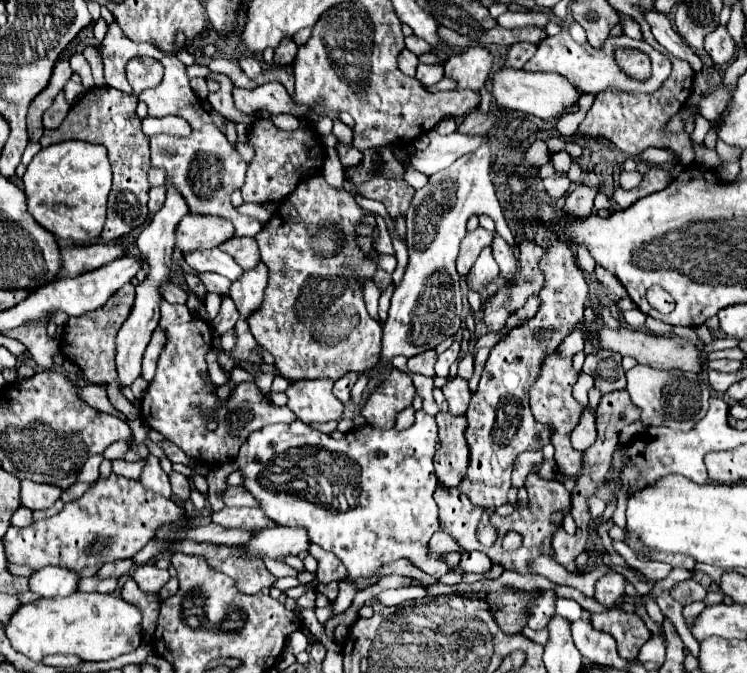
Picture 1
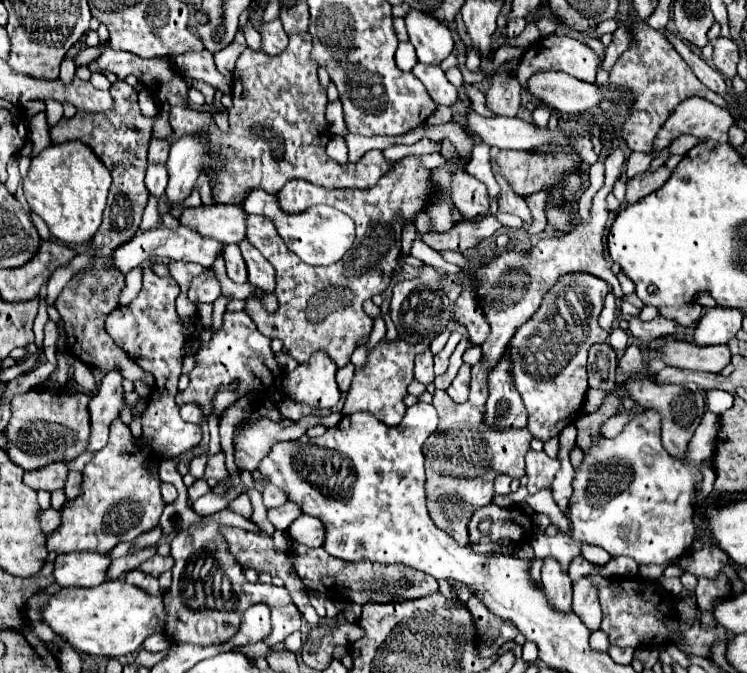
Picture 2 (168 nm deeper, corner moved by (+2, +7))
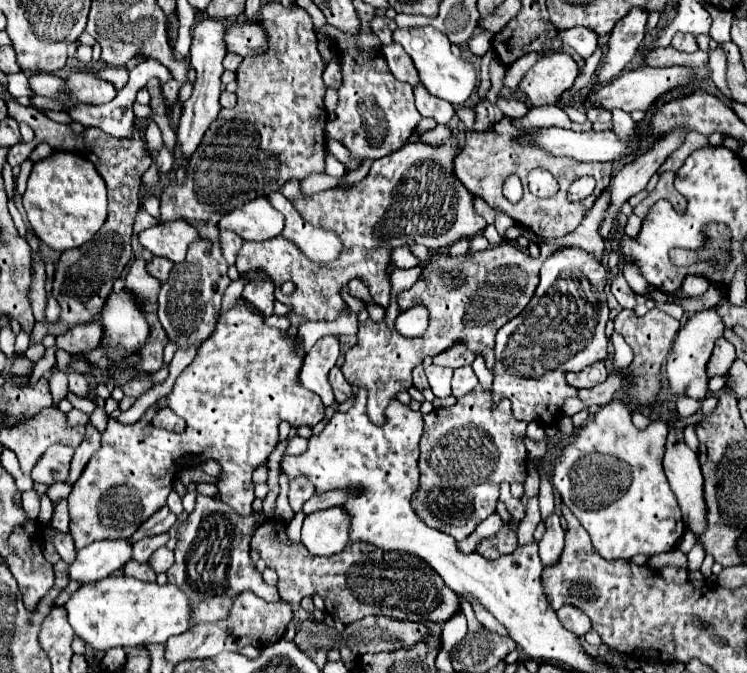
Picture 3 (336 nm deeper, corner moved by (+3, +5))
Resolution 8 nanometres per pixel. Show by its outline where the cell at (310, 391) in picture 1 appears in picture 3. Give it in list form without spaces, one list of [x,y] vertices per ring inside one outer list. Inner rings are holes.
[[[329,335],[329,337],[321,337],[313,349],[305,355],[303,367],[299,371],[299,383],[317,393],[323,401],[325,407],[333,405],[333,389],[329,385],[329,371],[335,367],[335,361],[339,357],[339,341],[337,337]]]

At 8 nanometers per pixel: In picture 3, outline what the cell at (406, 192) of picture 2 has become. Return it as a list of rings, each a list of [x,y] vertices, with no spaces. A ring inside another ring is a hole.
[[[455,139],[445,141],[437,149],[427,143],[415,141],[415,143],[403,145],[403,149],[375,161],[371,165],[369,175],[349,189],[327,189],[327,191],[321,191],[315,195],[305,195],[301,191],[299,181],[287,181],[287,185],[283,185],[281,193],[287,199],[291,199],[291,203],[299,211],[299,215],[303,215],[313,225],[337,229],[337,233],[341,235],[343,245],[345,245],[341,257],[333,263],[319,265],[319,263],[313,263],[307,257],[303,257],[303,253],[291,241],[287,241],[283,237],[273,237],[273,239],[259,241],[259,243],[243,241],[243,247],[237,253],[239,255],[237,267],[239,265],[255,265],[269,273],[269,277],[275,283],[277,301],[291,307],[291,311],[287,313],[287,319],[291,321],[293,327],[301,327],[303,323],[309,323],[309,321],[335,321],[339,315],[349,313],[349,305],[341,297],[341,287],[345,287],[351,279],[361,279],[371,289],[371,295],[375,295],[375,299],[377,299],[377,295],[383,295],[379,299],[385,299],[385,295],[389,299],[391,285],[389,285],[387,271],[391,265],[391,251],[395,247],[401,247],[407,243],[421,243],[431,249],[441,249],[441,247],[453,245],[459,239],[471,239],[473,235],[481,233],[487,227],[485,219],[473,211],[473,195],[453,175],[455,153],[457,153]],[[285,281],[293,281],[297,287],[297,291],[291,297],[281,293],[281,283],[285,283]]]

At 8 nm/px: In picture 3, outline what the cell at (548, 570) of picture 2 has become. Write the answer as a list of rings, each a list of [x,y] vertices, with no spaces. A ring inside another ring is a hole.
[[[553,513],[551,517],[547,517],[545,525],[547,525],[547,531],[545,531],[543,539],[539,541],[539,557],[541,557],[543,567],[555,565],[555,561],[559,561],[559,557],[563,553],[563,543],[565,543],[563,541],[565,533],[559,525],[559,515]]]

